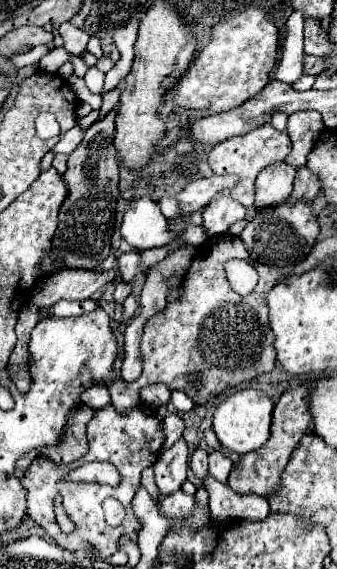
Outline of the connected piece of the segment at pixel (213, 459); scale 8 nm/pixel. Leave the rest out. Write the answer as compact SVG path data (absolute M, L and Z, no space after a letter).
M210 452L210 456L208 456L208 472L216 480L220 480L220 482L226 484L230 468L232 468L232 460L226 454L222 454L222 452Z

